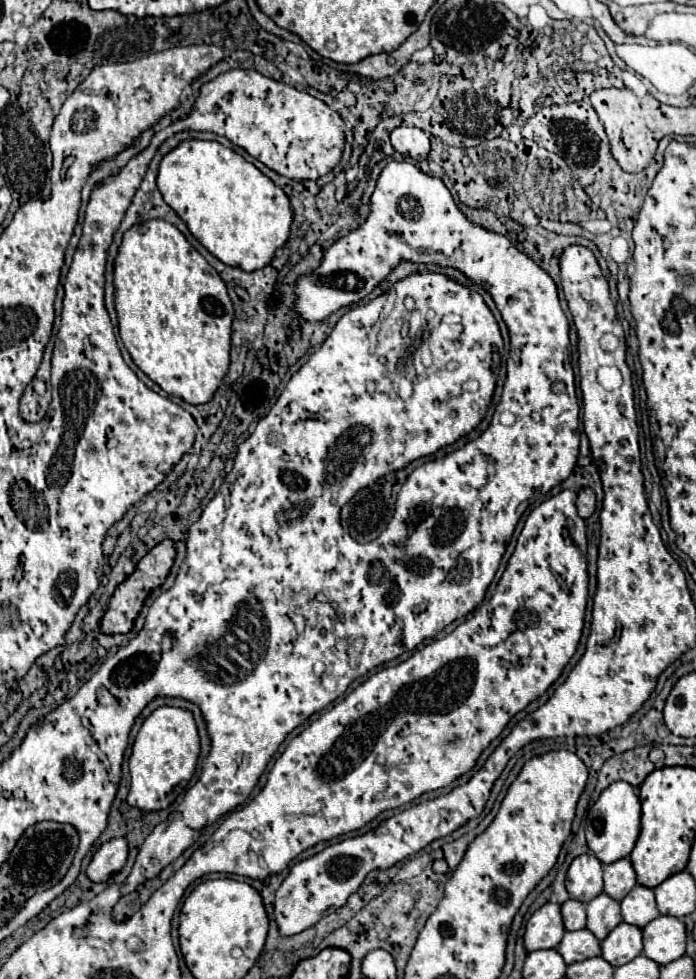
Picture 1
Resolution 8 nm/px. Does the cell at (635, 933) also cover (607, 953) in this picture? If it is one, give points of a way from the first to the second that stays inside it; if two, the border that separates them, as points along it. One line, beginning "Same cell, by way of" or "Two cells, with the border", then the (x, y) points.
Same cell, by way of (629, 931), (623, 945)

